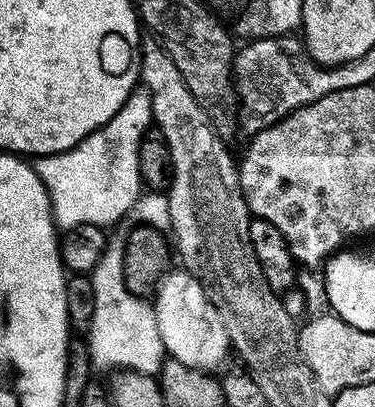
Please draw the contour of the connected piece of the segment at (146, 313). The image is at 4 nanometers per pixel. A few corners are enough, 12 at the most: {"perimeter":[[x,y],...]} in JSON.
{"perimeter":[[124,243],[93,267],[94,369],[160,373],[152,303],[123,282]]}

